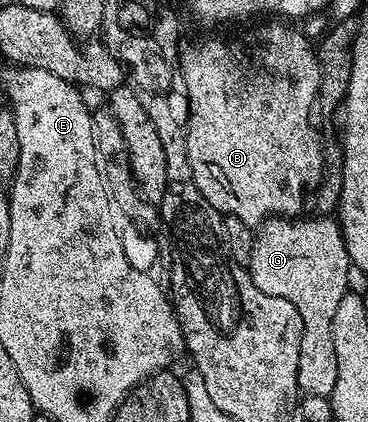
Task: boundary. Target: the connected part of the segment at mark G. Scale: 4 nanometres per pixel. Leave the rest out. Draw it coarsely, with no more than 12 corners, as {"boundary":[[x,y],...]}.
{"boundary":[[339,219],[265,220],[246,267],[304,319],[298,389],[341,383],[332,319],[350,291]]}

